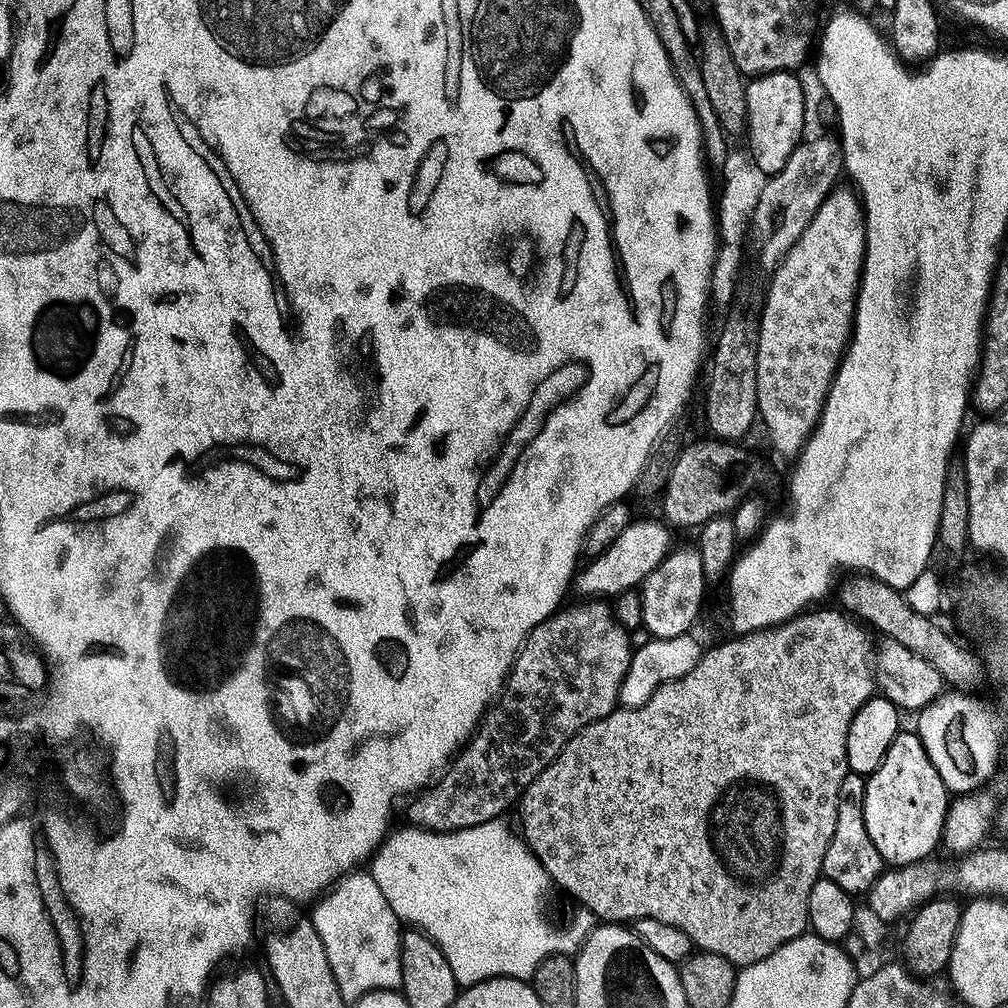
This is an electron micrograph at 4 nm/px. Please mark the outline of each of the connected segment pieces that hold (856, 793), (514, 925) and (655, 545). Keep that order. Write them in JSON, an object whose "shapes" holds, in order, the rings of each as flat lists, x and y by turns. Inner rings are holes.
{"shapes":[[[848,771,846,778,842,778,842,787,838,790,838,818,834,822,834,838,830,838,824,859,822,876,851,894,866,894,886,868,874,842,870,842,870,834,866,834,864,799,867,785,867,779,856,772]],[[497,818,457,832,429,832,427,828,403,826,397,832,396,829,389,831,370,860,371,876,394,914,440,947,461,989,499,976,531,981,534,970,538,970,546,958,575,957,598,923,587,910,577,911,577,916,561,928,548,921,544,907,548,904,550,881,546,870,528,848,523,835,506,821]],[[633,519,599,556,591,557,588,565,579,569,574,588,584,598,616,598,619,594,635,589,667,558,674,547,673,529,667,523,656,520]]]}

